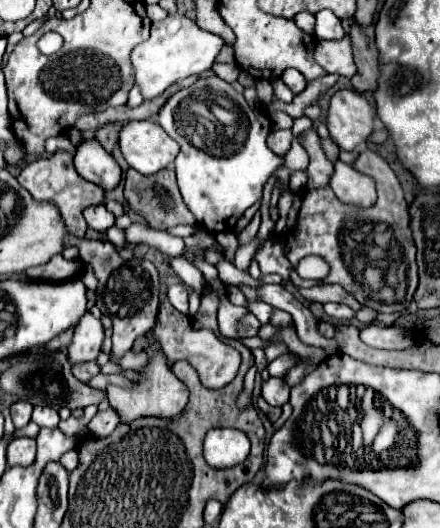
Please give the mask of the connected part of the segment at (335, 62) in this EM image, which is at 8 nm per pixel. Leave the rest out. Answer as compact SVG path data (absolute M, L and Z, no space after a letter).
M347 36L339 42L319 40L315 46L315 58L317 58L317 64L329 74L341 74L341 76L351 78L357 70Z

